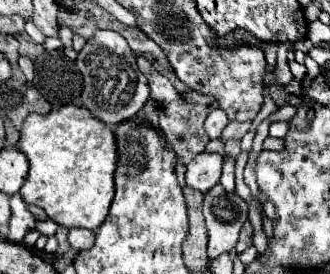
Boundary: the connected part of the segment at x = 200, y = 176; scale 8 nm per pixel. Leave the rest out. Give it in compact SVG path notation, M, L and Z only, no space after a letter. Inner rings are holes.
M199 153L187 165L187 185L201 193L207 193L215 183L219 183L221 163L223 157L217 153Z

